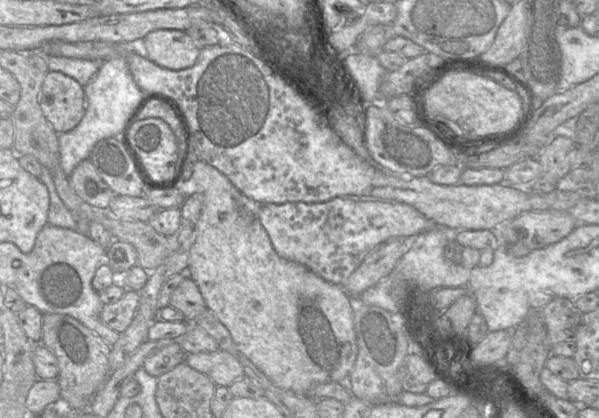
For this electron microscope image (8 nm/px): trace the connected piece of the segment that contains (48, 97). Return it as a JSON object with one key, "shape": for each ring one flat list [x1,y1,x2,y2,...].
{"shape":[[49,71,40,92,40,108,58,135,69,132,85,114,87,100,84,87,61,72]]}

